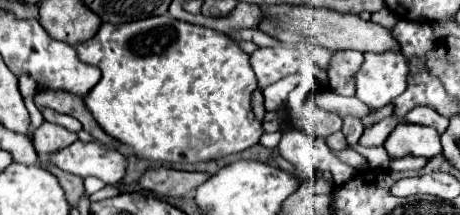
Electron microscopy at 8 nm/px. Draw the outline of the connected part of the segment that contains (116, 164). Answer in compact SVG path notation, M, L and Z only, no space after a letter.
M75 141L73 145L55 151L49 155L49 163L61 171L79 175L79 177L97 177L103 183L115 185L125 175L127 159L119 151L105 151L99 143Z

